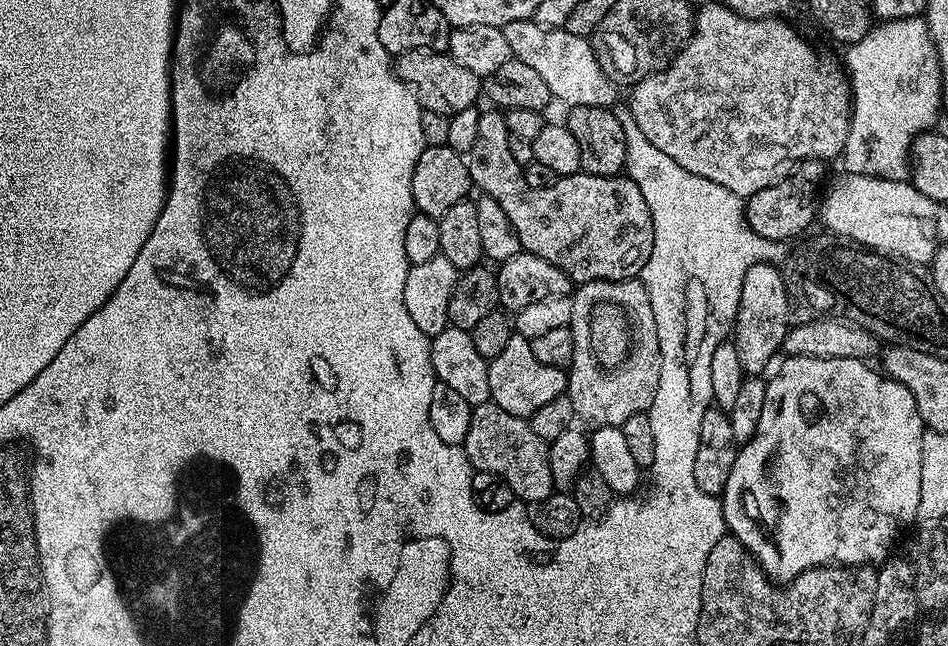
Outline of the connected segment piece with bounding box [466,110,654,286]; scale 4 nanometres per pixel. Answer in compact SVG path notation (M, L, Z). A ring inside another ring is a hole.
M500 110L481 111L478 120L478 138L474 142L474 146L466 154L468 169L470 170L470 178L473 185L485 196L494 198L494 202L498 202L498 206L502 206L502 210L506 213L506 218L510 218L510 226L514 226L514 234L518 234L518 242L521 249L530 254L538 254L538 258L546 258L546 262L550 262L553 266L558 266L558 270L565 272L572 279L573 285L579 286L589 284L595 280L631 280L639 277L641 270L646 266L646 262L650 258L650 254L654 250L654 226L652 225L652 211L650 206L646 206L646 198L642 198L642 190L638 190L638 186L634 181L629 180L627 175L619 176L595 176L586 171L576 172L573 176L561 176L557 179L554 186L550 186L546 190L534 190L526 183L524 177L524 169L518 163L514 162L514 154L510 154L510 136L508 135L508 127L506 126L506 118L504 112Z

